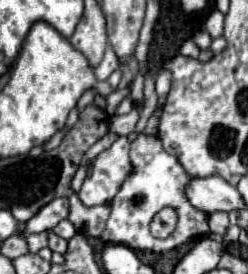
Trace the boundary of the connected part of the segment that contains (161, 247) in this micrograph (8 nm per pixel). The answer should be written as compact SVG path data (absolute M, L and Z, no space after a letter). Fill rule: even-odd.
M140 134L130 146L132 146L130 148L132 172L124 180L120 192L112 200L112 212L110 212L106 230L102 232L100 240L104 244L124 244L124 246L128 246L132 250L140 250L140 252L166 252L166 250L172 250L172 248L184 244L186 240L190 240L194 236L206 236L210 232L206 214L192 208L184 196L184 186L188 182L188 174L178 164L178 160L162 148L160 138L156 138L156 136L148 138L148 136ZM148 200L150 200L150 212L160 212L162 204L176 210L178 224L176 224L172 236L168 236L164 240L150 236L150 232L148 232Z

